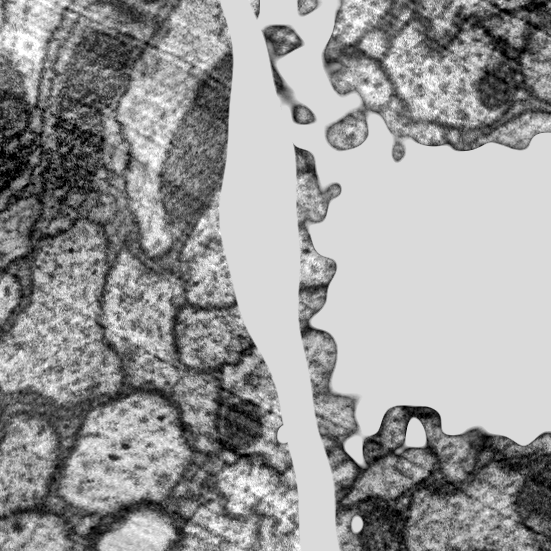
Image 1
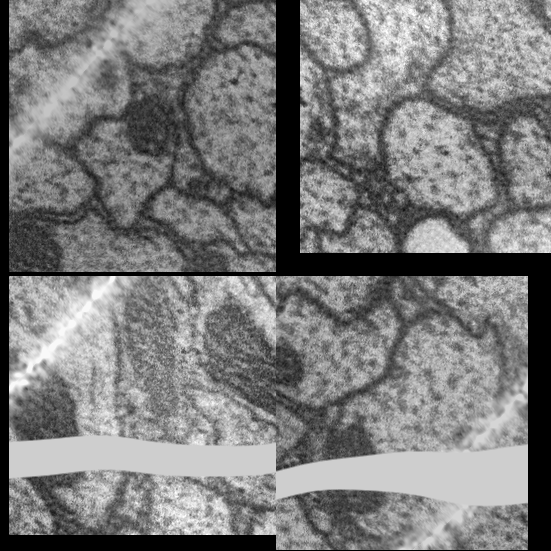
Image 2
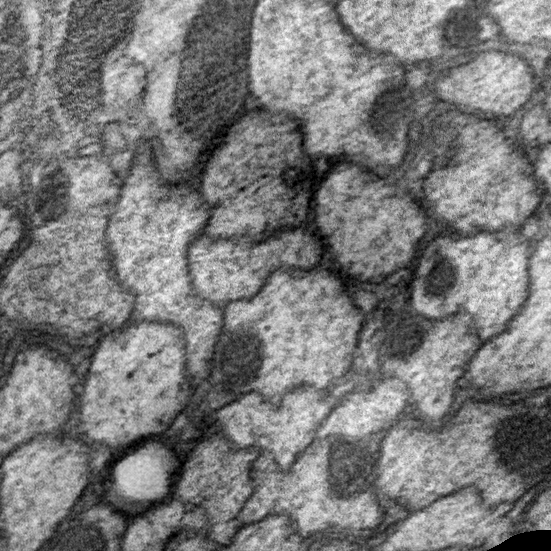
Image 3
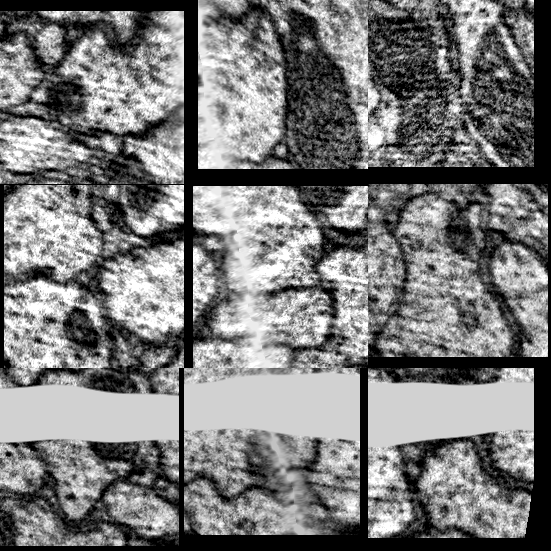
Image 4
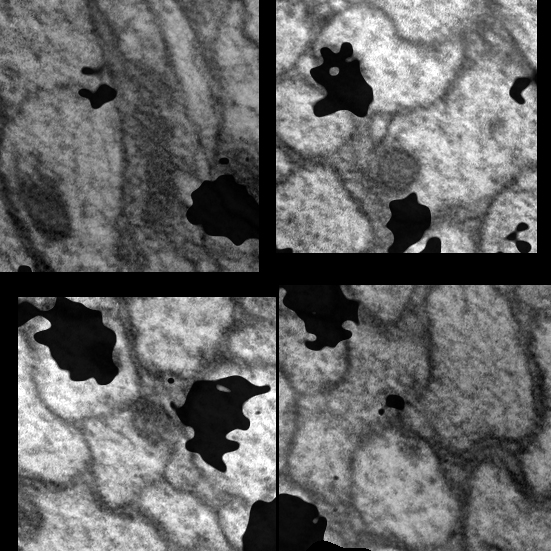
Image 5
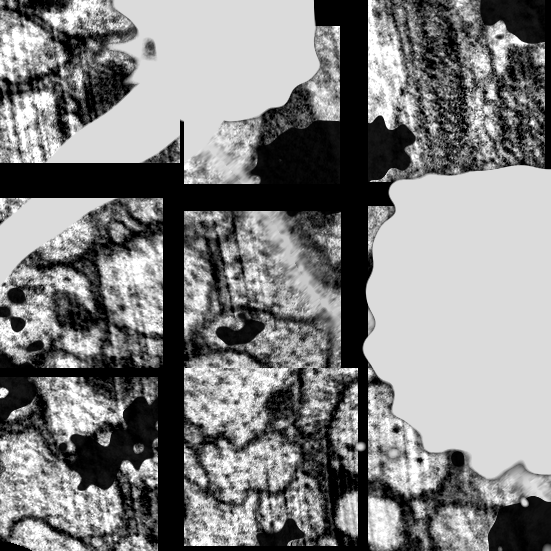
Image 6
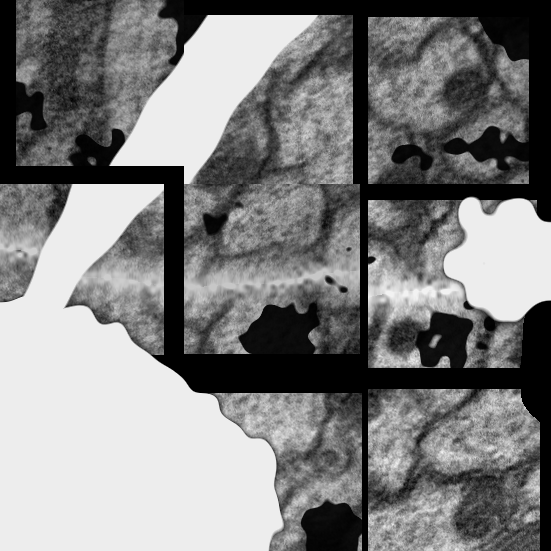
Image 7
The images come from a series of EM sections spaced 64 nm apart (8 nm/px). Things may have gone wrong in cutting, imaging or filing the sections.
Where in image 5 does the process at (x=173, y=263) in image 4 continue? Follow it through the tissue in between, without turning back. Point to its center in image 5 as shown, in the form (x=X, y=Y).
(x=180, y=319)

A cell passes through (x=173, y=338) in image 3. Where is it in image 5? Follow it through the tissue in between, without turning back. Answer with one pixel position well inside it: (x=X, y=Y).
(x=398, y=488)

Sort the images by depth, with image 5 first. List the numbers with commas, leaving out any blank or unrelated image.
5, 7, 2, 6, 1, 4, 3

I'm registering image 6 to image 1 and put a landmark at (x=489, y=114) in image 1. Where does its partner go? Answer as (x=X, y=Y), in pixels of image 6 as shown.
(x=54, y=14)

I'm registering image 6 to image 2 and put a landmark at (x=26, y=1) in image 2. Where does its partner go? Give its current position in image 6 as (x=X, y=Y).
(x=15, y=157)

